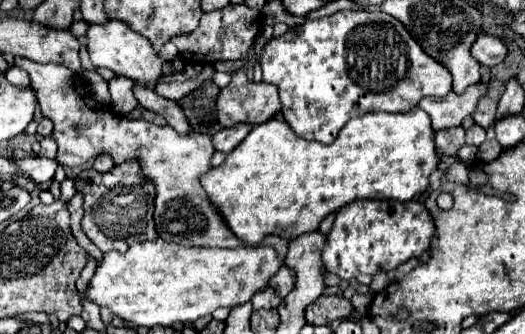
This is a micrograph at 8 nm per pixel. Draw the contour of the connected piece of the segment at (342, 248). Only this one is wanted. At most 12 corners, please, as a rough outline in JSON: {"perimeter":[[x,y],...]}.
{"perimeter":[[353,201],[321,259],[349,283],[429,249],[419,201]]}

